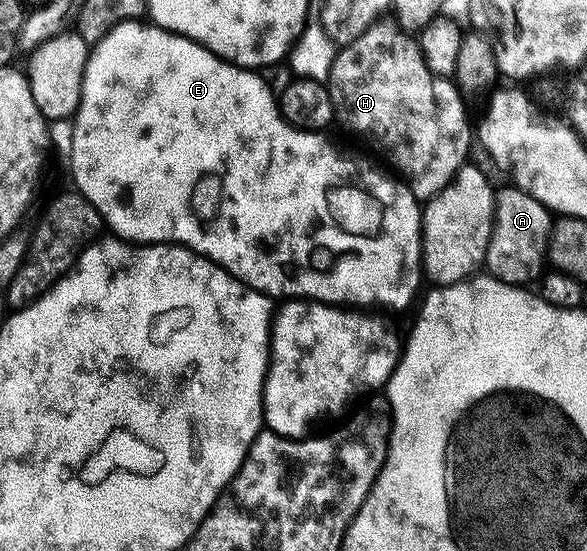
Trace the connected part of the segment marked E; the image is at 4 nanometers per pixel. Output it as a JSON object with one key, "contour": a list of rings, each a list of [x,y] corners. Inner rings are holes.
{"contour":[[[142,19],[122,20],[117,26],[109,30],[90,49],[85,74],[83,75],[83,89],[79,99],[79,108],[73,117],[75,125],[71,128],[71,176],[75,179],[73,184],[74,191],[84,196],[94,208],[101,214],[104,225],[108,229],[112,228],[114,235],[120,240],[125,240],[133,244],[179,244],[183,248],[191,248],[197,254],[209,258],[214,264],[219,264],[230,274],[235,276],[243,284],[247,284],[253,290],[264,292],[266,296],[272,298],[306,298],[308,300],[320,300],[323,304],[334,304],[336,306],[371,306],[367,304],[388,304],[391,308],[403,308],[415,296],[415,291],[419,288],[419,276],[421,280],[421,265],[423,263],[423,213],[420,201],[416,200],[410,187],[398,179],[390,180],[383,172],[378,172],[371,164],[362,164],[359,160],[350,160],[347,156],[342,156],[329,141],[326,135],[318,132],[307,132],[303,128],[295,128],[292,124],[279,113],[276,93],[271,93],[271,88],[262,80],[258,71],[250,68],[239,68],[236,64],[230,64],[228,60],[223,60],[220,56],[215,56],[205,46],[193,42],[184,36],[178,36],[176,32],[166,32],[164,28],[159,28],[153,22],[142,24]]]}

